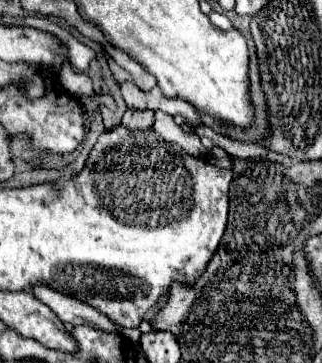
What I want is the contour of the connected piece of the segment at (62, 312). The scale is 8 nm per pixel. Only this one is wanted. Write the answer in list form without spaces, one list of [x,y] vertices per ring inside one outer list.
[[[45,283],[33,285],[33,295],[39,301],[43,301],[47,307],[51,307],[63,323],[89,325],[89,327],[95,327],[95,329],[101,329],[101,331],[115,331],[109,317],[105,317],[103,313],[99,313],[91,305],[85,305],[83,301],[77,301],[75,297],[57,293],[55,289],[47,289]]]

